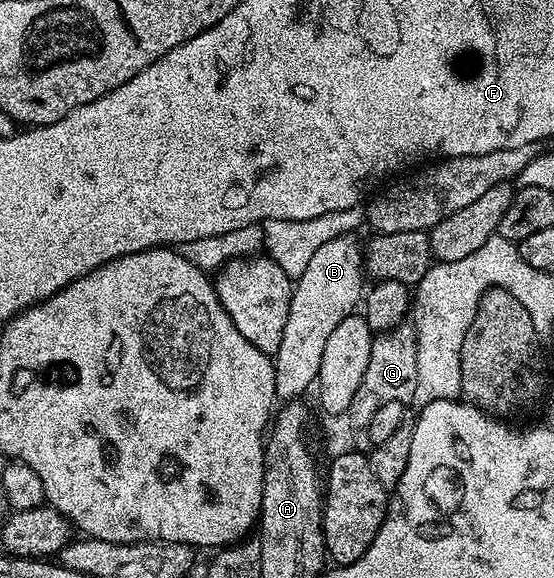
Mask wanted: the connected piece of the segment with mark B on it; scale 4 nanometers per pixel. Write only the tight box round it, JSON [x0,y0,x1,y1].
[272,234,365,400]

